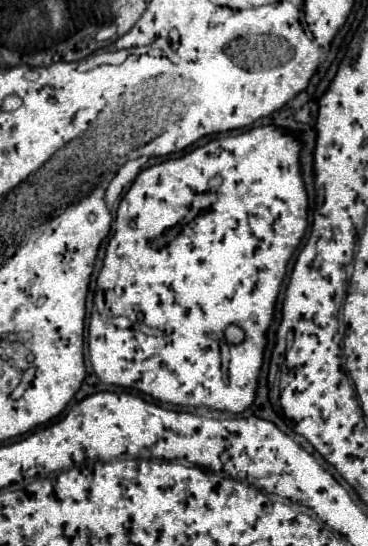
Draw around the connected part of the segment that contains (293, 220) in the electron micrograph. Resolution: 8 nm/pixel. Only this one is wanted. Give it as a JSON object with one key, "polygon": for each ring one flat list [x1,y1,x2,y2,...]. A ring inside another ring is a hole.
{"polygon":[[269,124,251,128,237,136,211,140,181,158,165,160,139,172,119,202,112,226,113,238,107,244,103,268,97,276,97,288,104,294,105,308,111,318,127,316,135,324,161,330,165,336,145,336,139,330,119,330,109,324,89,326,89,362,101,382,135,388,155,400,175,406,213,408,213,394,225,390,227,342,223,332,233,324,233,318,229,318,229,310,233,310,233,294,237,294,237,290,253,290,249,270,257,270,257,266,287,266,295,252,293,234,303,234,304,237,308,229,308,208,285,210,285,206,297,206,297,202,289,198,289,190,305,190,299,154,299,134,289,134,287,130],[199,194,215,194,215,202,201,210,193,220,186,221,188,216,185,214],[181,220,187,224,179,230,175,240,169,240,165,248,155,250,149,240,161,236]]}

